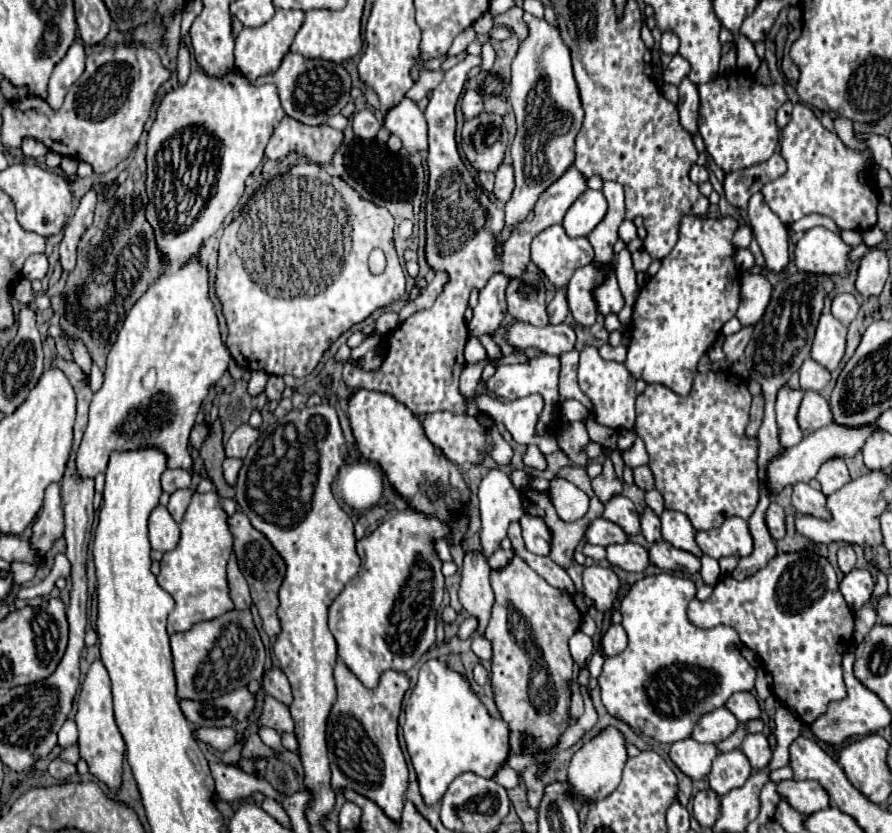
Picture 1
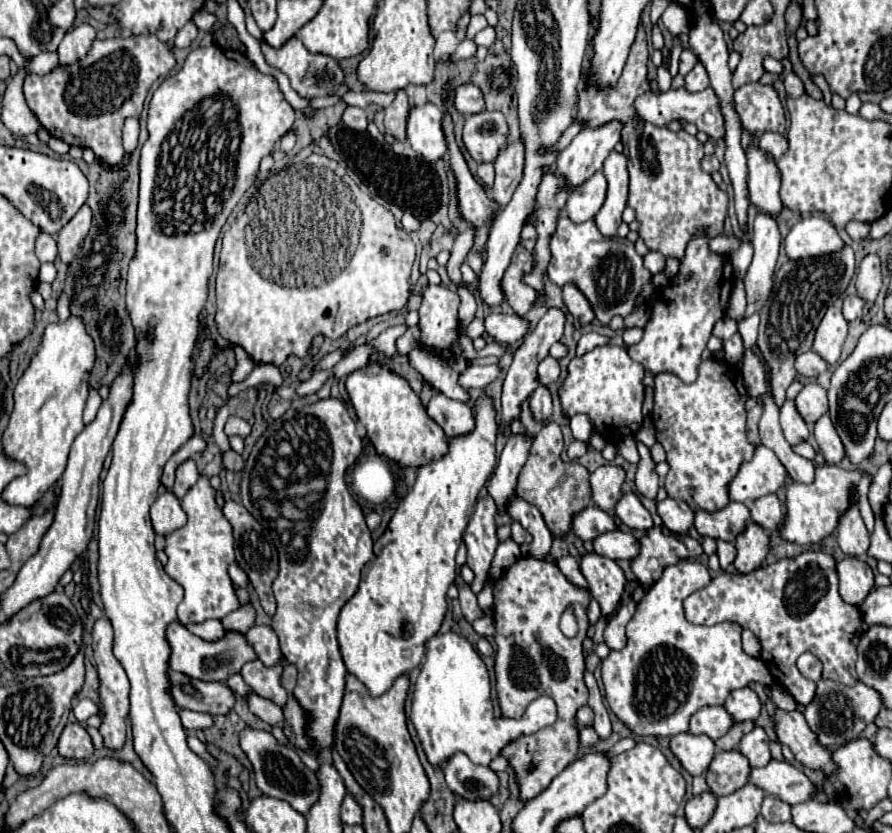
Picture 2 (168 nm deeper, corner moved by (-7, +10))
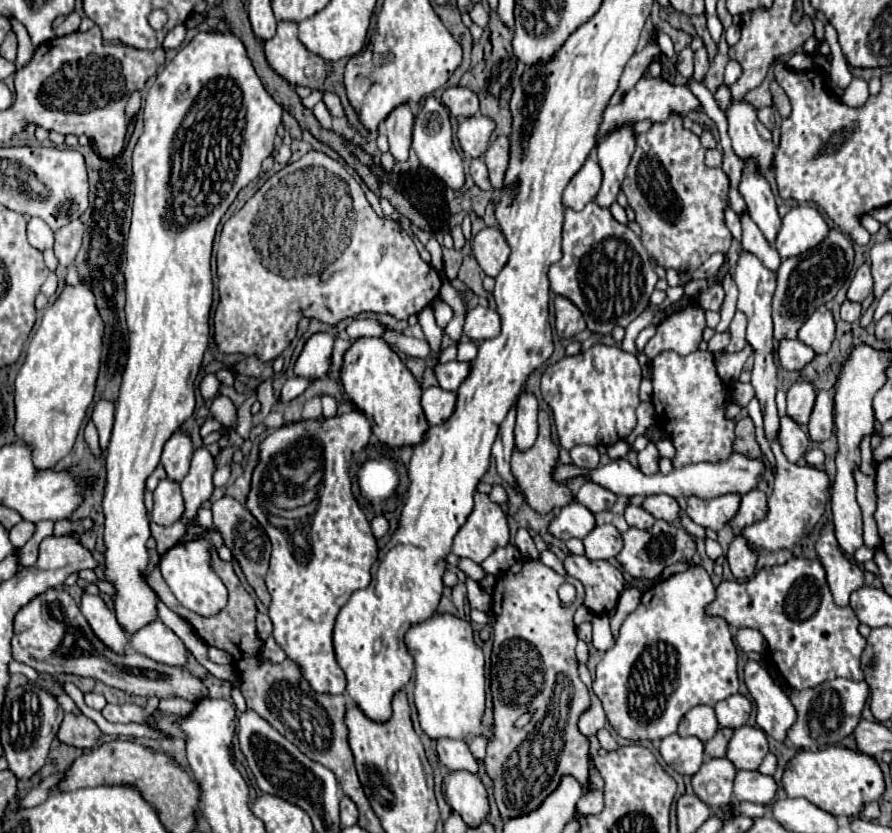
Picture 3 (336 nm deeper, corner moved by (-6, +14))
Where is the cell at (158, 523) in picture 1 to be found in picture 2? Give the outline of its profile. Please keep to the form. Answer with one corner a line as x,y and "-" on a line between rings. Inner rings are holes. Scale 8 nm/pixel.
172,492
160,494
156,498
156,502
150,508
150,518
154,532
162,536
168,536
186,526
186,512
182,510
180,500

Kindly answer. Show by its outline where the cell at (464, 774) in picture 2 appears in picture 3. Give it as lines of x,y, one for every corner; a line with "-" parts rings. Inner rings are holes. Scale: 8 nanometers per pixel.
439,738
437,740
437,754
439,760
449,768
449,770
467,770
467,772
477,772
477,762
463,740
453,740
453,738

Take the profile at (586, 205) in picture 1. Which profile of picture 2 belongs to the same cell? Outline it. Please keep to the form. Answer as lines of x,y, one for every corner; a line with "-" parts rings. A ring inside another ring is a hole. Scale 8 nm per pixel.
596,172
582,186
574,188
566,202
566,212
572,222
580,224
592,220
602,208
606,198
606,178
602,172

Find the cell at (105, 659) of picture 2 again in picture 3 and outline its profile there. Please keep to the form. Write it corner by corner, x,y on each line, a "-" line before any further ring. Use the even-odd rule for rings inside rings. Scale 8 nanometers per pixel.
81,592
81,604
79,604
83,616
87,618
87,622
91,624
93,632
97,634
97,638
109,646
111,650
115,650
117,654
123,654
129,642
127,632
123,630
123,626
117,622
115,612
107,608
107,604
93,594

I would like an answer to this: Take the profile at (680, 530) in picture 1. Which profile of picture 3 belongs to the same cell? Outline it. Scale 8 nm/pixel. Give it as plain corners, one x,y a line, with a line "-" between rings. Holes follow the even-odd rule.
665,494
645,498
641,508
647,510
649,514
653,514
659,520
665,520
665,522
673,522
673,520
679,518
679,504
675,502
675,498
665,496

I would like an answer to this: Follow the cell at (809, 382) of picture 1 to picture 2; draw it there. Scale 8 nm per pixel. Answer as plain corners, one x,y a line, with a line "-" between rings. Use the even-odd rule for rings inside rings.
814,350
804,352
800,358
796,358
796,370
798,370
798,374
802,374
802,376
814,378
814,376
822,374
826,368
828,368
828,364
826,364
824,358
820,358

